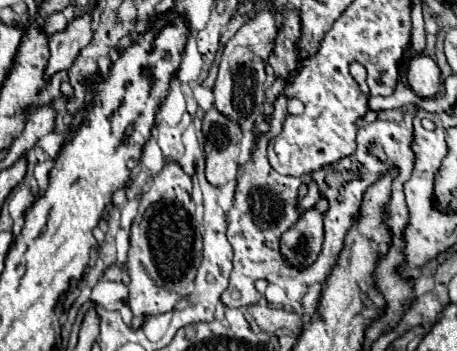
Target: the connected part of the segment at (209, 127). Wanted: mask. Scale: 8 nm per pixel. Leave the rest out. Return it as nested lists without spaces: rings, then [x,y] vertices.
[[[212,107],[204,117],[202,131],[206,135],[206,179],[214,187],[222,187],[236,179],[238,173],[238,141],[242,139],[240,127]]]

